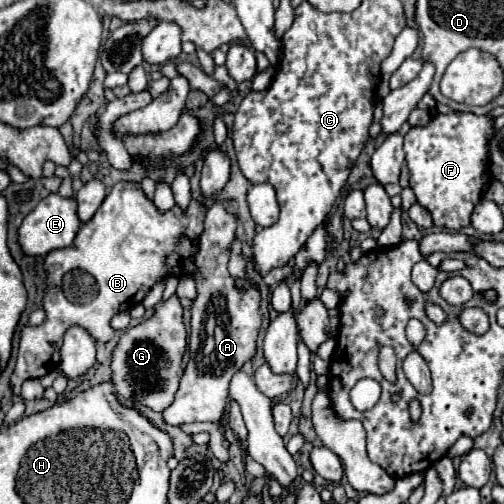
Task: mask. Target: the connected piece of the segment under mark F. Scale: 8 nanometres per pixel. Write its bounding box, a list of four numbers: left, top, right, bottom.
[404,112,494,230]

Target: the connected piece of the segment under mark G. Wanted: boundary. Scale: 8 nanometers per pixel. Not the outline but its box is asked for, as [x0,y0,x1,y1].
[112,294,186,412]

